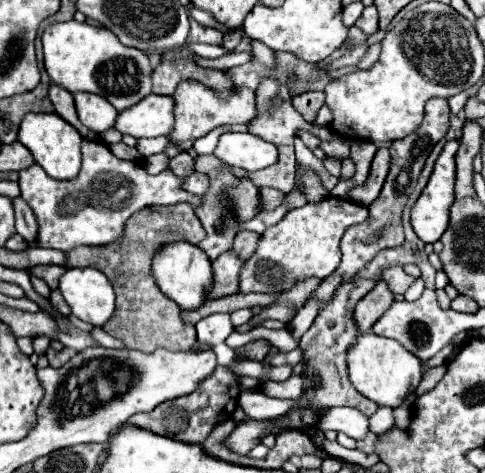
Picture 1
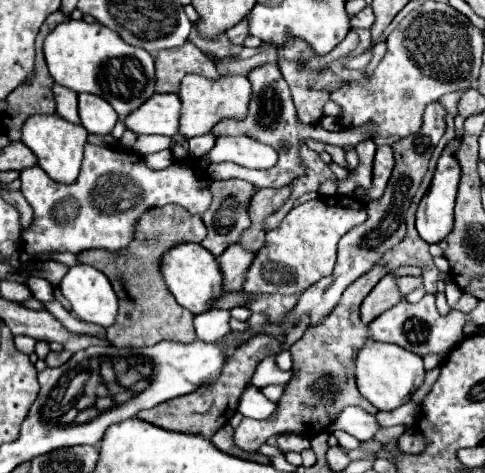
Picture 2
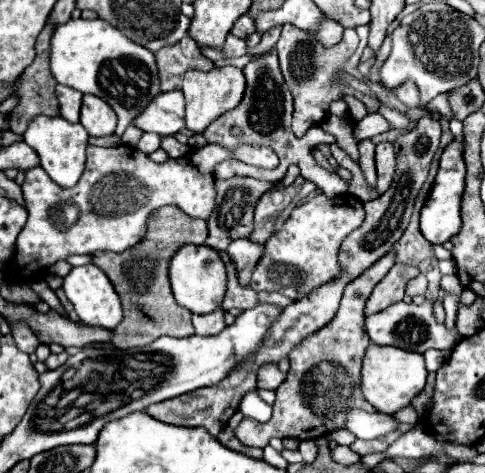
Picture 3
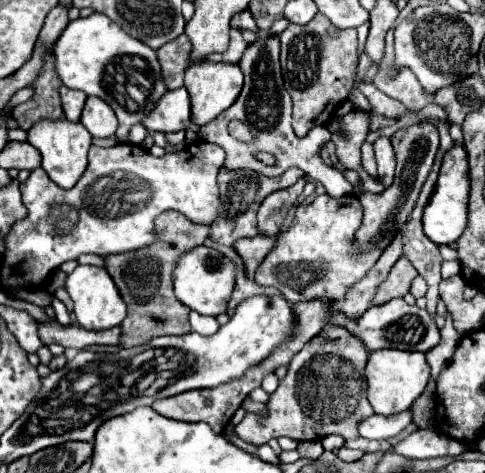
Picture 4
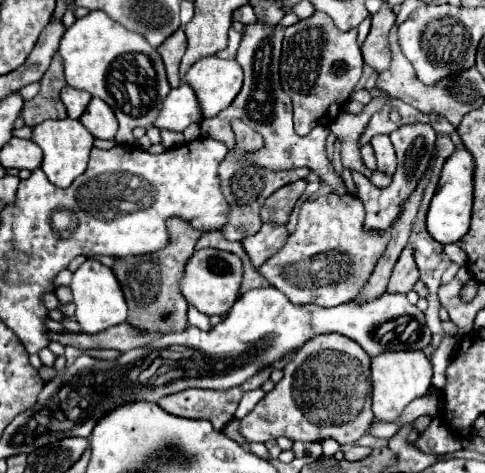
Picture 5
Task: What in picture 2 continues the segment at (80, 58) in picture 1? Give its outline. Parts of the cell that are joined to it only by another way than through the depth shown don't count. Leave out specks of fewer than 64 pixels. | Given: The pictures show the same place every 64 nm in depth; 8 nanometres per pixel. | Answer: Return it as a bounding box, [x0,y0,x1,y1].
[44,20,154,140]

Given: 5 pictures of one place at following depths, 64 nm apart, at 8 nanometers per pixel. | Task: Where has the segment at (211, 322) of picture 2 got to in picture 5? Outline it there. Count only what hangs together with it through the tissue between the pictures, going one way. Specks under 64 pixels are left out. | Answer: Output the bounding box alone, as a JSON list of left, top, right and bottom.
[188,308,212,330]

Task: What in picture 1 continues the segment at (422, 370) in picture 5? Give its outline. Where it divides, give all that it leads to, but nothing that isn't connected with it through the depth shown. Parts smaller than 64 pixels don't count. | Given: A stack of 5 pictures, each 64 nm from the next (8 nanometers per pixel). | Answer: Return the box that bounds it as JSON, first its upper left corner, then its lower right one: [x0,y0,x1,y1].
[346,332,422,408]

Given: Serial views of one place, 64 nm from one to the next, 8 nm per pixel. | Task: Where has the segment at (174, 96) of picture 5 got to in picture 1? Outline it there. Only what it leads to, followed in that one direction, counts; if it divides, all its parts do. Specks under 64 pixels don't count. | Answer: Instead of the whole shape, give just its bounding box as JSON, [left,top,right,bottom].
[114,94,172,138]

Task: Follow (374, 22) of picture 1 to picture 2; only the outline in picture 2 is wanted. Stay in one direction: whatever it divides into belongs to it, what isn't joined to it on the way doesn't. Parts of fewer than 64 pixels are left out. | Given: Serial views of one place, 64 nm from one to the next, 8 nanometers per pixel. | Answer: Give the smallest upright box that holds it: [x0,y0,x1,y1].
[350,10,374,30]

